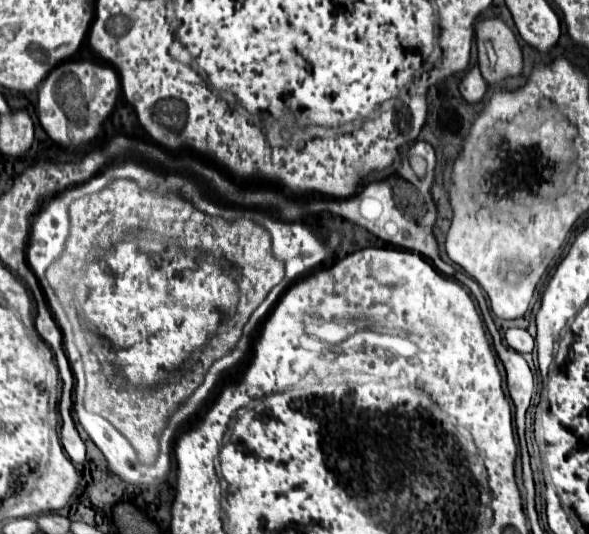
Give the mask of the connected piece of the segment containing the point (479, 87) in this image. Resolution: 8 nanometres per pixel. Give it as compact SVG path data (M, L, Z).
M477 67L469 69L465 75L463 75L463 81L459 85L459 91L463 95L463 99L471 105L479 105L487 93L487 83L483 81L481 73Z

